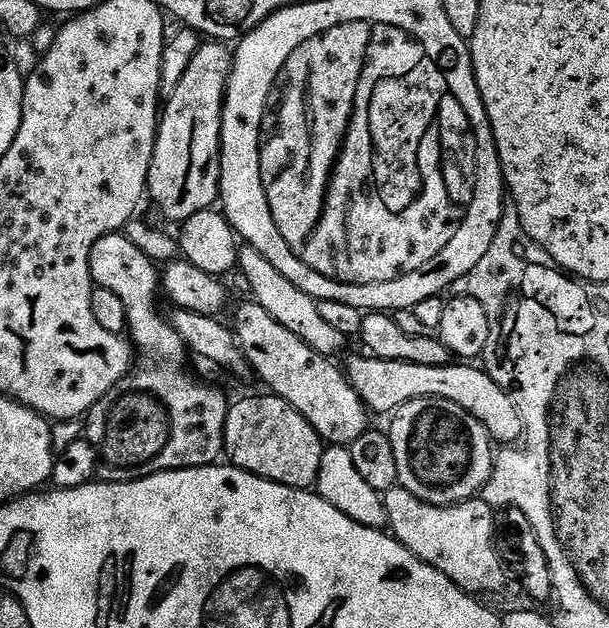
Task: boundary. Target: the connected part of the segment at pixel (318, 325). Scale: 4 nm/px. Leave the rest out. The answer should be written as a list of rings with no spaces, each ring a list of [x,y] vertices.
[[[252,245],[242,246],[237,253],[237,267],[251,285],[252,302],[267,309],[267,313],[275,317],[275,321],[283,325],[283,329],[291,329],[291,333],[295,333],[299,341],[311,345],[315,353],[326,357],[337,357],[337,354],[351,343],[350,336],[339,333],[339,329],[327,325],[327,321],[319,317],[318,300],[312,299],[307,293],[291,285],[291,281],[287,281],[287,277],[283,277],[283,273],[279,273],[279,269],[275,269],[275,265],[271,265],[271,261],[267,261],[267,257],[259,253],[259,249],[255,249]]]

